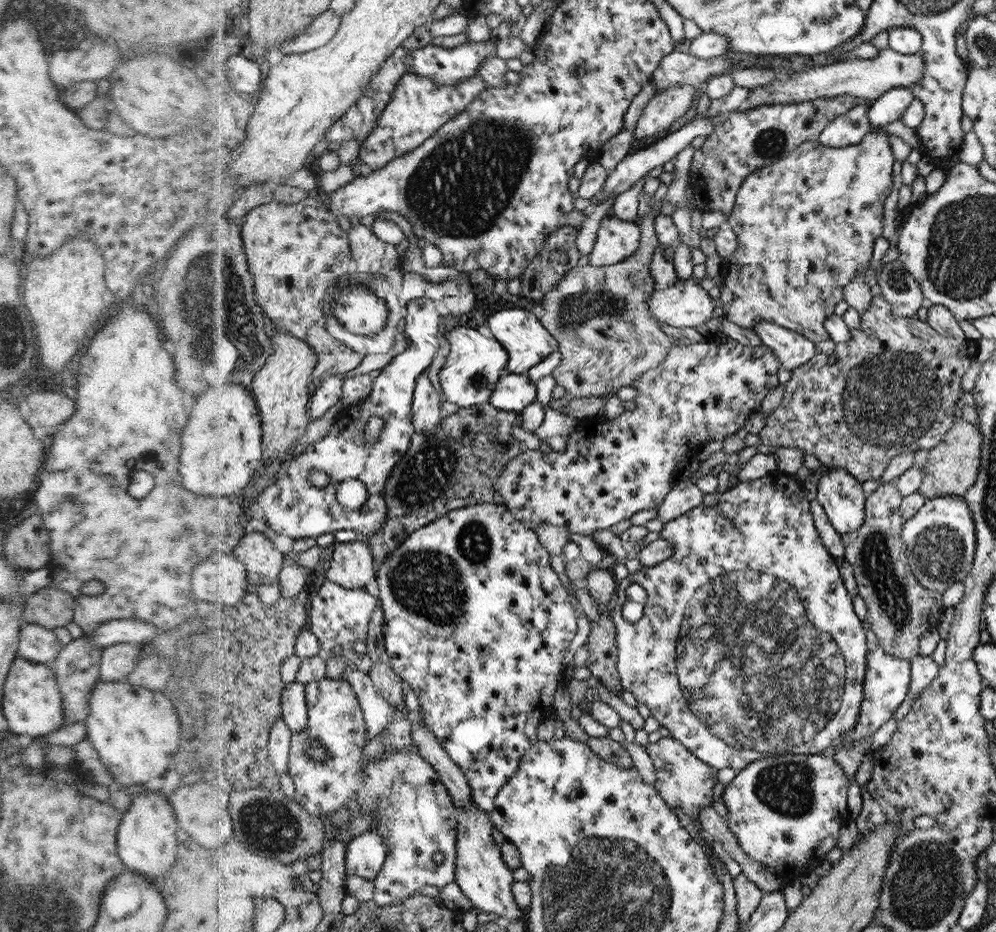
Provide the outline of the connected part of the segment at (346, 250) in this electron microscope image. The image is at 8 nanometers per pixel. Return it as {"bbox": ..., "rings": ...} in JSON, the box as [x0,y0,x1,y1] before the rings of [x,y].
{"bbox":[243,194,367,381],"rings":[[[311,194],[307,199],[304,199],[304,201],[300,203],[285,203],[274,200],[271,203],[260,205],[247,216],[246,222],[243,225],[243,236],[245,239],[246,252],[249,253],[251,272],[257,277],[257,300],[266,310],[267,317],[270,319],[272,328],[284,332],[290,332],[293,336],[308,342],[318,352],[318,355],[320,355],[320,364],[318,364],[318,368],[316,369],[316,372],[314,372],[314,380],[323,381],[326,378],[333,377],[334,375],[348,373],[352,370],[356,370],[356,368],[360,368],[360,366],[362,366],[362,362],[366,360],[367,355],[358,353],[352,348],[349,348],[344,342],[337,340],[332,334],[330,334],[328,328],[326,328],[324,300],[326,300],[326,296],[331,296],[328,293],[328,288],[330,288],[330,285],[334,283],[334,281],[338,281],[338,279],[342,278],[344,274],[348,274],[348,272],[350,272],[350,264],[352,264],[352,260],[355,260],[349,232],[340,226],[340,222],[336,219],[336,214],[330,211],[328,204],[325,205],[324,203],[319,202],[317,196],[315,194]]]}

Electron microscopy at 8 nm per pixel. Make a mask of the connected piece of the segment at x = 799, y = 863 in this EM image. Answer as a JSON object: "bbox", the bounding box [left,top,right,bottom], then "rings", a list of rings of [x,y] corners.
{"bbox":[721,751,851,880],"rings":[[[789,751],[776,756],[764,755],[758,761],[750,762],[725,786],[721,798],[728,811],[728,827],[736,835],[742,850],[774,872],[786,872],[786,880],[790,880],[798,879],[818,858],[837,846],[840,828],[851,820],[846,810],[846,796],[848,778],[834,762],[832,752],[808,755]]]}

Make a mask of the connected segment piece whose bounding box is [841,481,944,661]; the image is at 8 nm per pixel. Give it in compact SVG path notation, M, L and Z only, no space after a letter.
M884 482L865 500L865 526L858 527L858 531L850 531L841 535L842 544L846 544L846 562L852 566L856 580L858 595L860 595L867 608L867 622L878 639L880 647L887 653L910 661L918 656L920 638L924 632L932 632L940 626L940 616L944 612L942 594L936 589L926 587L914 576L909 564L909 554L905 550L904 524L905 517L900 512L901 490L895 482Z

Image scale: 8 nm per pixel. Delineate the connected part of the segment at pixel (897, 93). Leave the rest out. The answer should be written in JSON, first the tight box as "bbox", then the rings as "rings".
{"bbox":[867,88,913,128],"rings":[[[890,88],[870,104],[867,111],[869,121],[872,125],[880,128],[886,124],[892,124],[896,120],[901,120],[902,115],[913,100],[912,88]]]}

